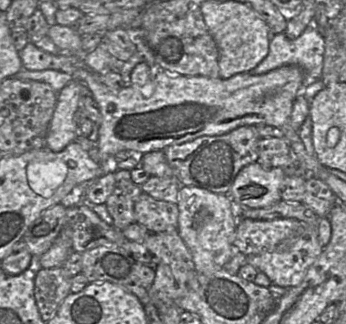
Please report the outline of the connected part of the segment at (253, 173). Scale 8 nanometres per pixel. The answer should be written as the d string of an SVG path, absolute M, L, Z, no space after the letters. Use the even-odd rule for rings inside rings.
M255 162L242 168L228 193L236 209L258 209L269 207L281 200L281 186L286 174L283 168L265 170Z

